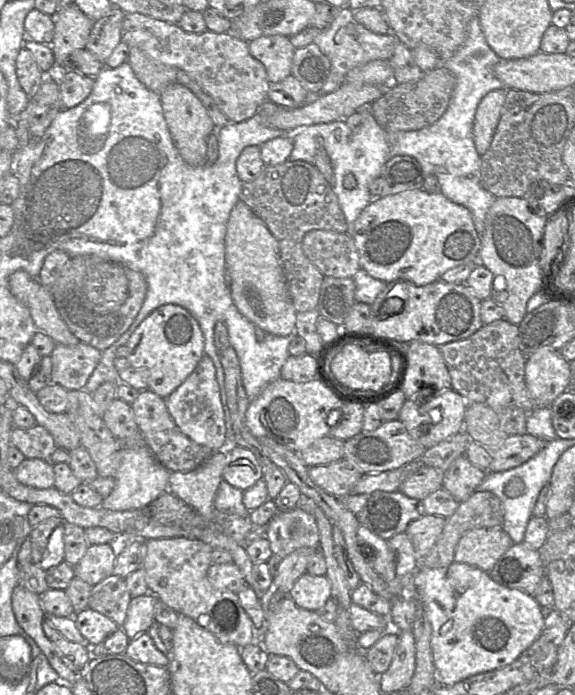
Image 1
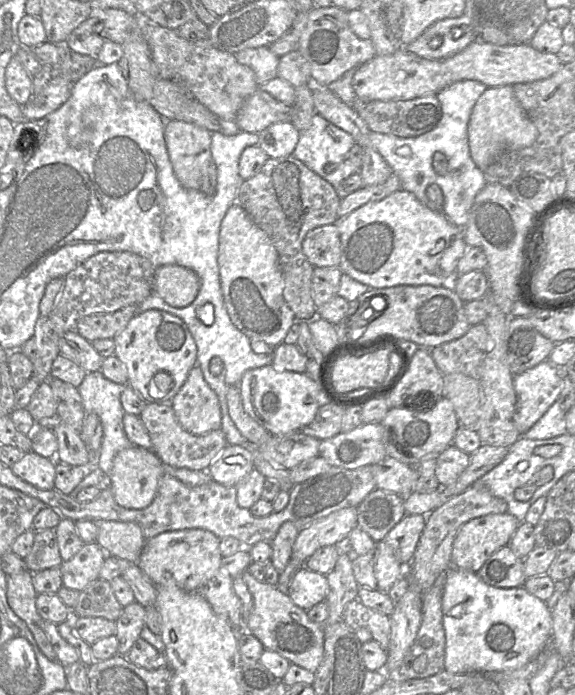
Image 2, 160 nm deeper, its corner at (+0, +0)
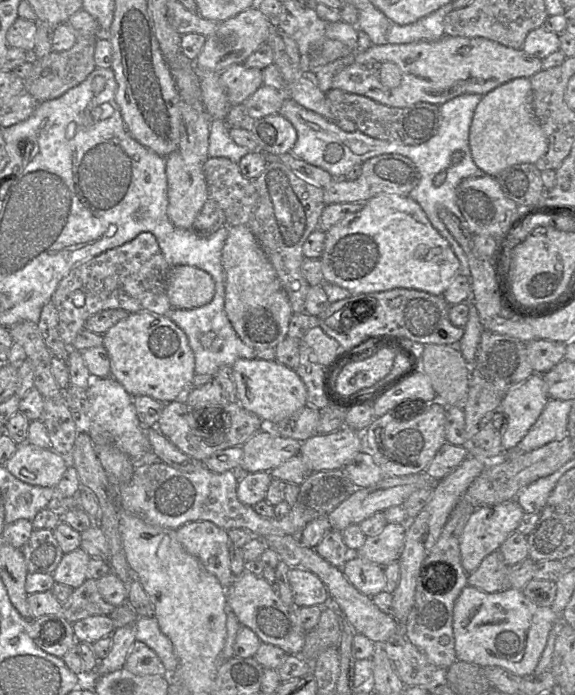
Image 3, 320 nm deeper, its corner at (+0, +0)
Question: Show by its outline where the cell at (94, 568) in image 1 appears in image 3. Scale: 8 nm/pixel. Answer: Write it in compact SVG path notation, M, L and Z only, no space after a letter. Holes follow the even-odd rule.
M78 548L63 555L52 576L56 583L78 588L88 579L88 564L90 556Z

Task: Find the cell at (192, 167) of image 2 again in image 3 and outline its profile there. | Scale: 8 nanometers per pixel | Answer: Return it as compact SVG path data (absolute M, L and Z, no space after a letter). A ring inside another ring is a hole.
M179 150L166 157L168 217L181 229L193 229L196 218L209 198L202 164L188 163Z

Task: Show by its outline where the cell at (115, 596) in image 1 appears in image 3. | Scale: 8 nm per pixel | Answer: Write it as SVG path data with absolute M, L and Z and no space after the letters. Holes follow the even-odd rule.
M88 578L82 585L75 588L68 599L62 603L62 614L73 624L93 615L109 616L115 608L102 598L96 580Z

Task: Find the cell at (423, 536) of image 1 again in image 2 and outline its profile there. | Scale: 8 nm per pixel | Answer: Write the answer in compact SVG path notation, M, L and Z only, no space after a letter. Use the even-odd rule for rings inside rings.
M405 515L382 540L393 550L397 560L409 565L413 559L427 515Z

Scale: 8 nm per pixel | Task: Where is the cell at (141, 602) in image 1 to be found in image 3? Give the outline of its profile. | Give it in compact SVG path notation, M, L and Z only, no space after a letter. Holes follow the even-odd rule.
M135 623L116 628L111 634L112 646L108 656L99 660L96 674L114 672L124 667L127 656L136 641Z

